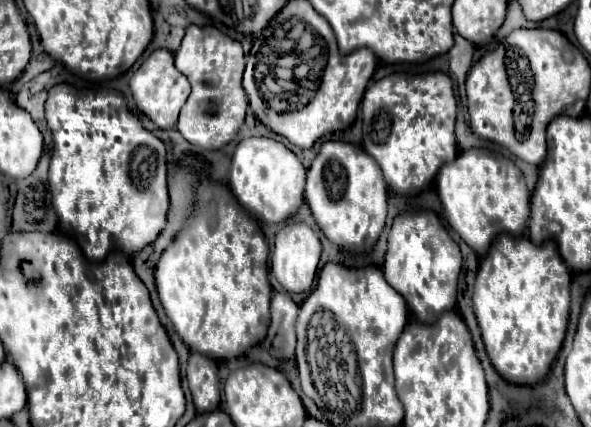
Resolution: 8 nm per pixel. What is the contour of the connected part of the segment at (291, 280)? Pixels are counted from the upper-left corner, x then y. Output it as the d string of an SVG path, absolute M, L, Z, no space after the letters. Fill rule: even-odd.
M287 222L275 236L275 248L271 254L271 274L285 288L285 292L307 292L315 280L319 256L321 242L315 232L303 222Z

